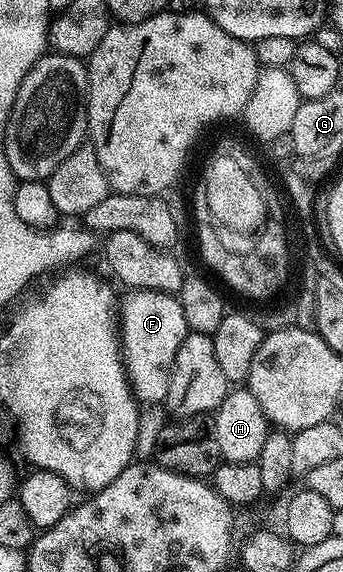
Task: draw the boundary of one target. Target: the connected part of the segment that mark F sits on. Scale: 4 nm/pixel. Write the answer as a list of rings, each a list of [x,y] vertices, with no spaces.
[[[134,290],[120,308],[120,341],[131,389],[142,404],[165,403],[176,352],[188,333],[184,308],[173,294]]]

